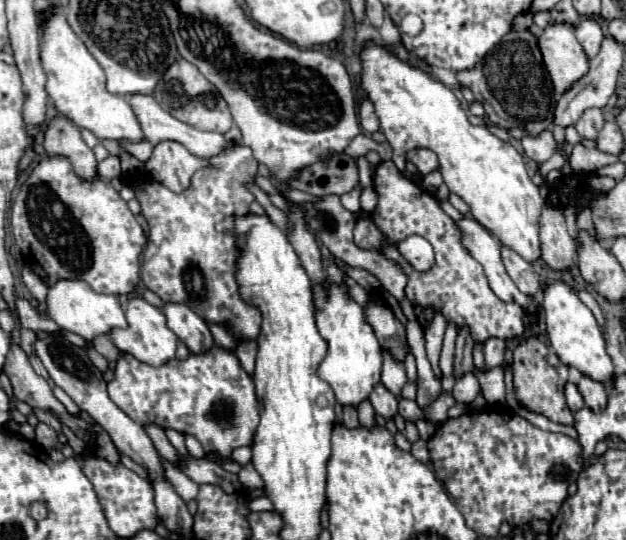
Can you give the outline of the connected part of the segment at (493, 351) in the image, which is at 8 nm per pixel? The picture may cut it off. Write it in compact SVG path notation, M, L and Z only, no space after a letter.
M489 338L489 340L483 344L483 356L485 356L485 366L487 366L487 370L503 364L505 348L507 348L507 344L505 344L503 340L499 340L499 338Z

